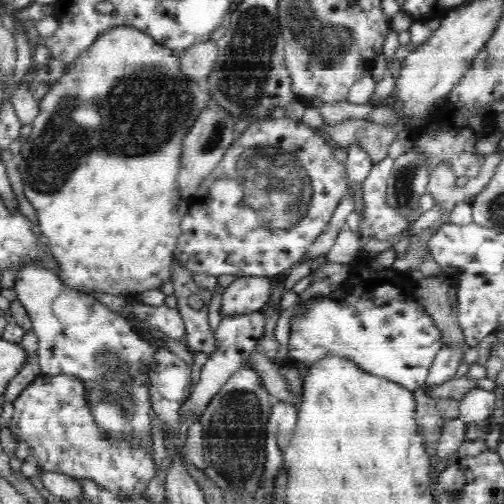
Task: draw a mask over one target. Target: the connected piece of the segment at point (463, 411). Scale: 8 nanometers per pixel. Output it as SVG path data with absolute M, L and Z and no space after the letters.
M477 387L468 391L460 401L460 415L462 422L473 423L492 418L496 406L496 394Z

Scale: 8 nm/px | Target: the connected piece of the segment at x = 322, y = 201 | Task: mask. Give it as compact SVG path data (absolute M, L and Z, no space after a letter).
M288 117L266 118L248 125L240 137L234 140L230 148L226 150L226 154L218 166L203 180L193 198L189 199L189 209L181 219L181 233L173 258L194 275L204 272L217 277L222 274L233 274L237 277L271 277L289 272L304 258L304 254L308 252L308 248L312 246L314 240L324 232L340 198L349 190L345 163L334 158L334 149L335 146L322 132L302 123L301 120L295 121Z

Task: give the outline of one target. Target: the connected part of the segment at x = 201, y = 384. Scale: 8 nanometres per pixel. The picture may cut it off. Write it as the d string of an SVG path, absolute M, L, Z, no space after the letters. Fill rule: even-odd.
M256 312L248 314L246 316L230 316L224 317L217 329L214 331L214 337L216 337L216 346L214 346L214 351L208 356L208 360L201 368L200 380L196 382L196 386L193 387L190 394L190 400L186 400L184 404L181 405L182 416L188 416L186 412L188 410L194 410L194 414L200 414L202 410L208 408L208 404L211 404L212 398L216 396L227 385L228 379L237 370L242 368L242 360L250 356L250 352L238 352L238 350L254 350L260 334L264 332L264 322L263 312Z

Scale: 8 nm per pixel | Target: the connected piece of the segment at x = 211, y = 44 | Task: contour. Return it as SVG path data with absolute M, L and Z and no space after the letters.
M206 40L190 46L178 58L180 61L180 70L190 79L200 82L212 72L215 60L218 55L217 42Z

